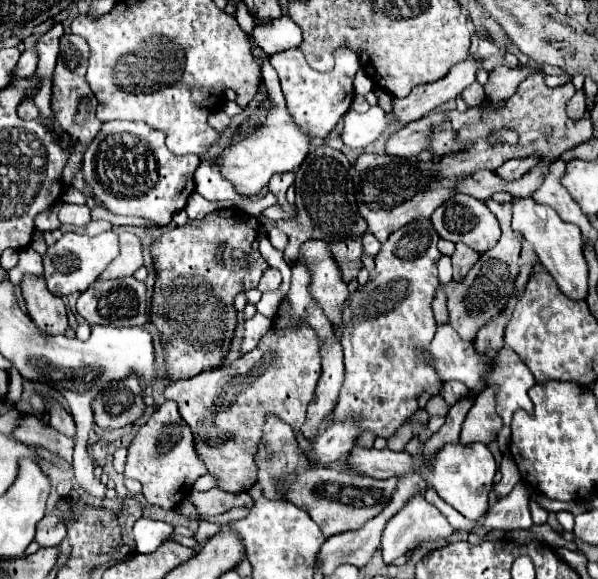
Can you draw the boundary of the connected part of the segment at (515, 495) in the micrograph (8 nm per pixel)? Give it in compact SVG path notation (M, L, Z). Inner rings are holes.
M517 482L515 488L493 506L487 520L473 532L485 536L491 530L529 530L533 526L529 514L529 496L531 488L525 482Z

